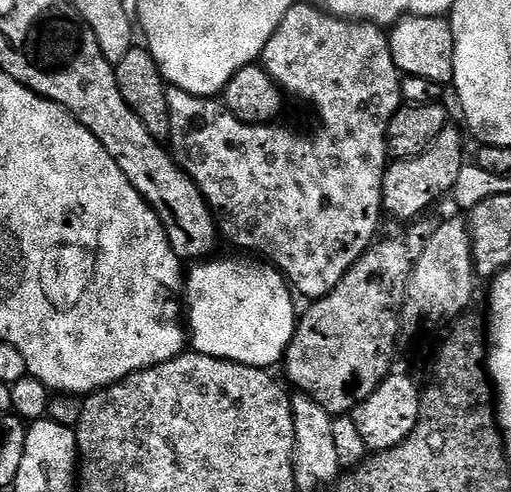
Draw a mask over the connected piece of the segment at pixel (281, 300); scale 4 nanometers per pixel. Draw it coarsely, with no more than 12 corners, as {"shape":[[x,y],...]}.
{"shape":[[256,258],[183,279],[199,355],[273,369],[297,332],[284,275]]}

